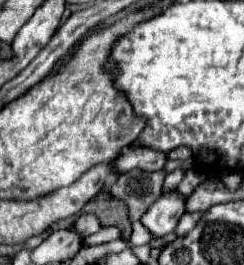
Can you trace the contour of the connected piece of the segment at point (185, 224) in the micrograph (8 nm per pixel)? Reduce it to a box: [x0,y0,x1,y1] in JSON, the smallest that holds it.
[176,211,204,235]

